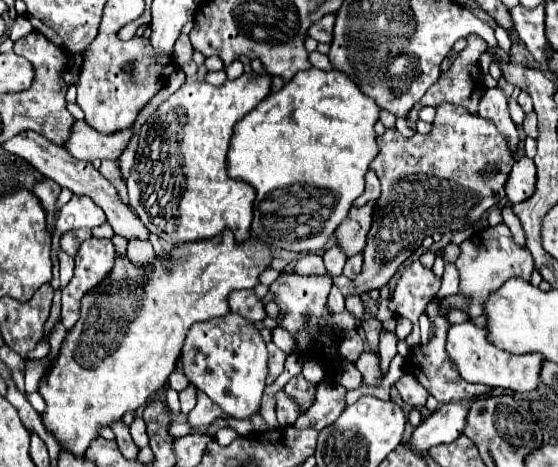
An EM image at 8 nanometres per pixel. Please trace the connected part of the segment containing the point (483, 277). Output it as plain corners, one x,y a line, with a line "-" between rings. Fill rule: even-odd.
497,224
497,226
491,226
491,228
475,234
469,240
461,242
461,254
459,254
455,266
461,276
459,292
449,298
443,298
441,310
459,308
465,314
469,314
471,318
477,318
483,314
483,298
487,298
487,294
491,294
491,290
497,290
507,278
521,276
521,278
529,280
529,276
533,272
533,258
527,248
521,248
513,242
513,236
505,224

